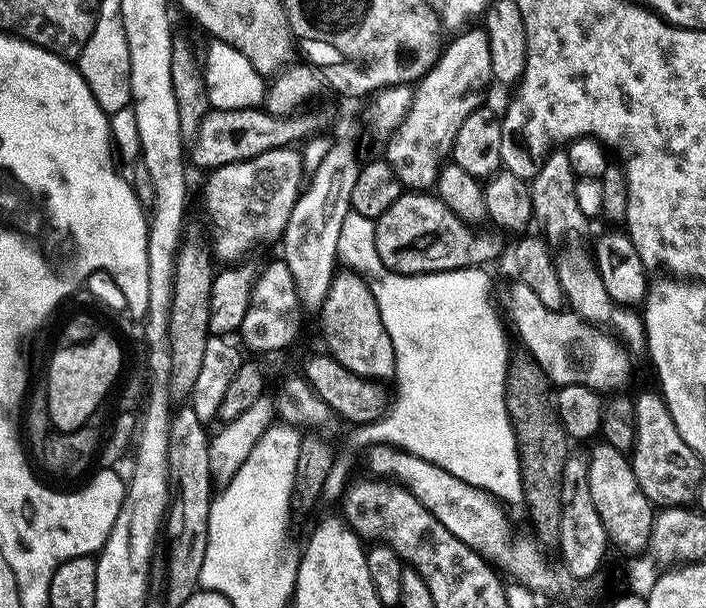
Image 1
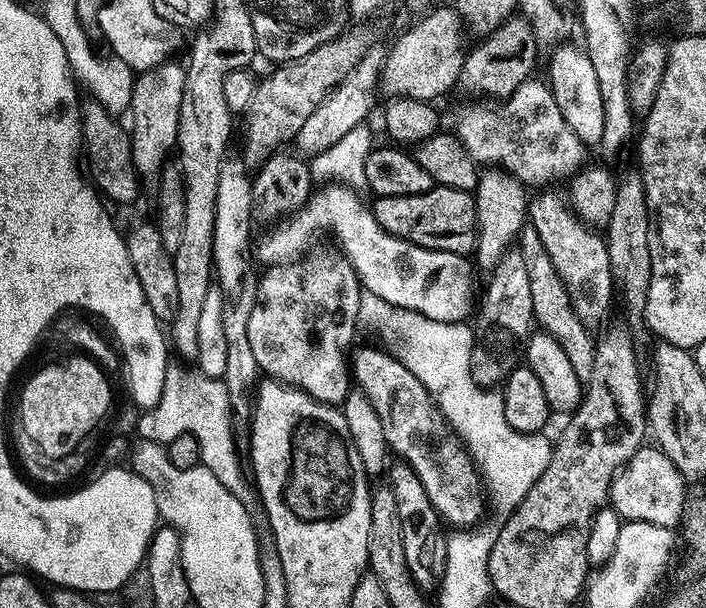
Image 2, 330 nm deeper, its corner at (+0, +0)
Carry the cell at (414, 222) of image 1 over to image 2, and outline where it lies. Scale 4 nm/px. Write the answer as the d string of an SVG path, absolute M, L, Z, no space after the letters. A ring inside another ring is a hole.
M434 186L426 194L410 194L406 198L375 197L370 204L374 218L382 230L430 250L446 250L459 256L471 253L476 247L476 202L471 192Z

